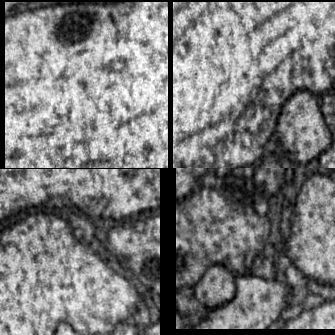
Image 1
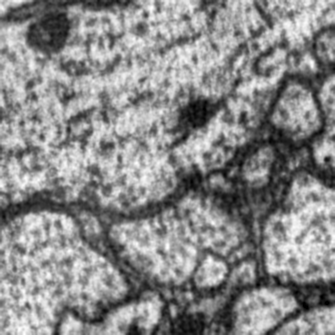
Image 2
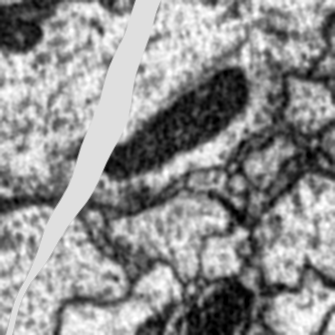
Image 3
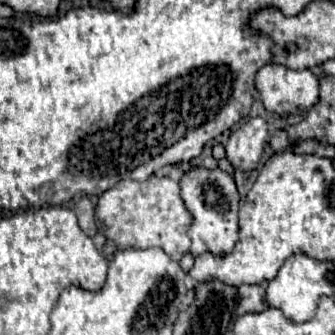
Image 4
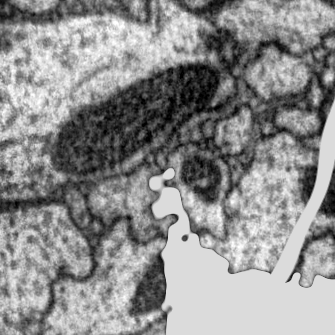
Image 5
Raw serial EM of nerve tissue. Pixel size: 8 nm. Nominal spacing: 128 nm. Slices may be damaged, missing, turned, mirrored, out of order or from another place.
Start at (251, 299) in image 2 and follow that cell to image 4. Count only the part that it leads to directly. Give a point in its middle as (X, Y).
(297, 291)

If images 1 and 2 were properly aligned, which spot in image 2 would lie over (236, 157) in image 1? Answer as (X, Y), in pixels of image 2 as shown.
(231, 156)

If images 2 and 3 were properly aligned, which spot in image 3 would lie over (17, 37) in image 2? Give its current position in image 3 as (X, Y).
(5, 32)

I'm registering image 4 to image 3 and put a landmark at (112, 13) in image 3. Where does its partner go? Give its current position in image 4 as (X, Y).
(122, 17)

